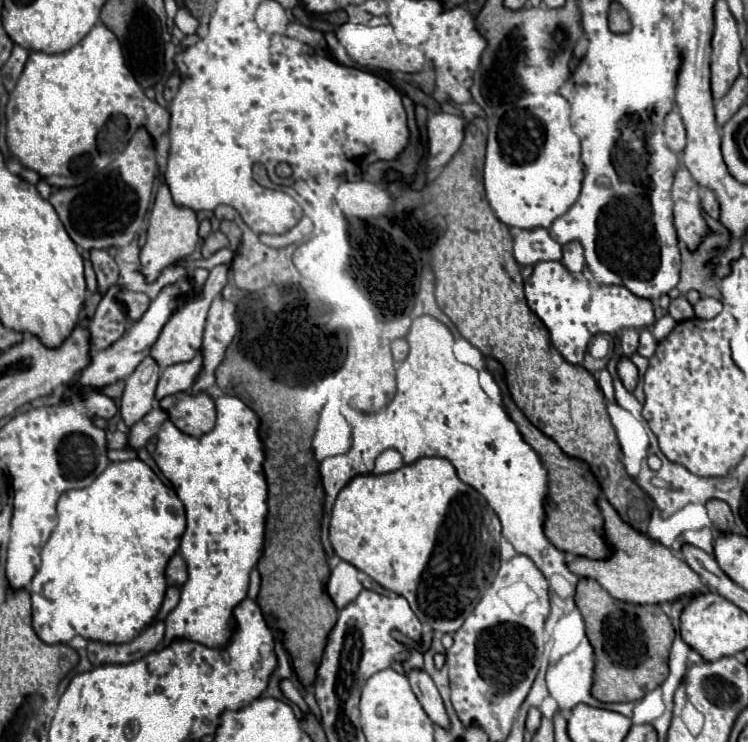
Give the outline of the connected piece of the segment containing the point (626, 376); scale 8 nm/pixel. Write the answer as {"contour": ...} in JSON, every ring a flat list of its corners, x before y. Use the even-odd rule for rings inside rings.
{"contour":[[622,357,620,359,620,363,618,363,618,375,620,375,624,387,628,391,634,391,636,381,638,381,638,369,634,367,634,363,628,357]]}

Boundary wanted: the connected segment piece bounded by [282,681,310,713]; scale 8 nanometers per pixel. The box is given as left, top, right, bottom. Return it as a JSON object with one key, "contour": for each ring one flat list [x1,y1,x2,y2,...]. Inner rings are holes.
{"contour":[[282,681,282,691,284,691,284,695,286,695,290,701,294,701,304,713,310,712,306,701,302,699,300,691,296,689,296,685,294,685,292,681]]}

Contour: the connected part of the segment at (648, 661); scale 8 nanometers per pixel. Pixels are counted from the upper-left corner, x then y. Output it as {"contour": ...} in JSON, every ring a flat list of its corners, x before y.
{"contour":[[580,579,576,587,576,607,580,609,584,621,586,621,586,635,590,643,594,645,596,653,596,667,594,671,594,687,592,695,602,701,602,703,616,703,616,701,638,701,646,695,646,685,648,691,656,689,668,675,668,653,670,645,674,641,674,627,670,619,662,613,660,605,634,605,634,603,624,603,608,595,604,587,600,587,594,579]]}

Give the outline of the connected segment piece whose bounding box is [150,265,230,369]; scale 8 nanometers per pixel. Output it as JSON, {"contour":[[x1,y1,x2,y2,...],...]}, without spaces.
{"contour":[[218,265,210,271,210,277,202,289,202,295,200,297,194,297,194,299,188,299,186,303,182,303,174,313,172,317,168,319,168,323,164,325,164,331,160,333,158,341,152,345,152,351,150,355,156,359,156,363,166,369,170,365,176,365,176,363,186,363,186,361,192,361,200,347,202,347,202,333,204,333,204,325,206,325,206,313,208,313,208,307,212,303,212,299,224,289,226,281,228,281,228,265]]}

